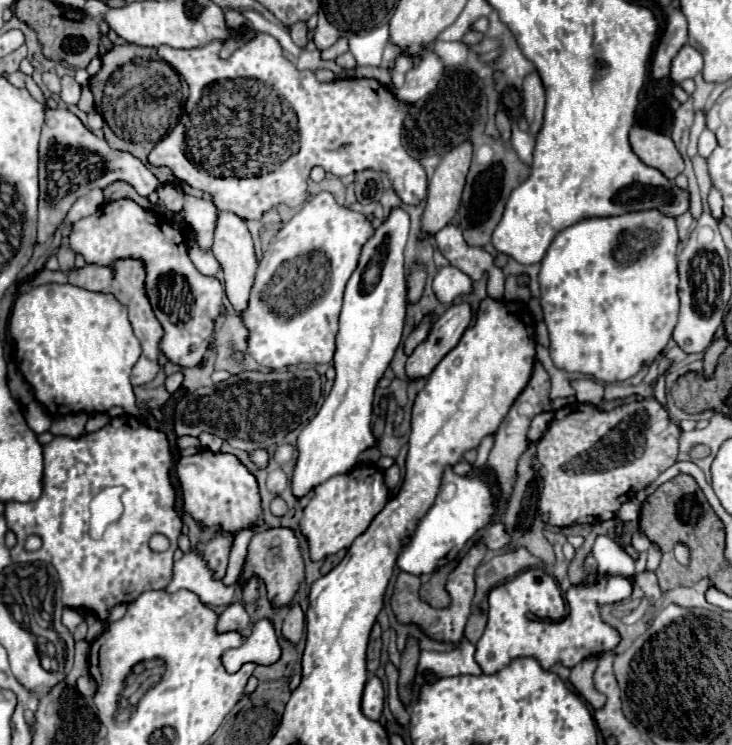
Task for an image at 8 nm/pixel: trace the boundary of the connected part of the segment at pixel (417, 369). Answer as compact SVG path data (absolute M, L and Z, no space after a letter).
M468 302L452 304L436 322L430 338L406 362L406 376L410 380L428 378L440 360L458 346L462 334L474 320L474 310Z

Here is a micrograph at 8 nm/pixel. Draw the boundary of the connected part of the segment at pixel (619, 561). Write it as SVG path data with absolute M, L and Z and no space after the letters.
M598 536L592 548L598 560L598 574L602 576L626 576L634 574L634 560L620 548L620 544L608 536Z

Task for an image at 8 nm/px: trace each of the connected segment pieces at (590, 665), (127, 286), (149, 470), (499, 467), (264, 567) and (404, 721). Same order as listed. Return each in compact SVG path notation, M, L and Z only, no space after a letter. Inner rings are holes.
M588 656L580 664L576 664L570 674L570 684L590 702L592 708L600 708L606 702L606 696L598 694L592 684L592 674L596 666L598 666L598 656Z
M118 258L114 260L112 264L108 266L102 266L102 264L86 264L82 268L72 268L68 272L68 280L70 284L74 286L82 286L86 290L98 290L98 292L112 292L122 304L128 306L128 316L130 316L130 322L132 322L132 328L134 328L134 334L136 338L140 340L142 344L142 356L138 360L138 364L134 366L132 370L132 386L142 386L142 384L148 384L160 370L160 364L158 364L158 354L160 354L160 340L164 336L164 328L162 324L158 322L152 306L150 306L150 300L148 300L148 294L146 294L146 270L144 270L144 262L138 260L138 258Z
M122 414L118 418L112 418L110 424L106 424L104 428L92 432L92 434L86 434L82 438L66 438L66 436L58 436L54 438L50 444L44 446L44 488L42 496L36 500L36 502L26 502L26 504L20 504L20 502L8 502L6 504L6 510L4 510L4 518L8 522L8 530L12 530L18 538L18 544L10 550L12 552L12 562L32 562L32 560L44 560L44 562L50 562L58 576L60 576L60 584L62 584L62 602L64 606L68 608L82 608L82 610L88 610L92 612L96 618L102 620L102 624L108 624L108 616L110 616L110 610L116 606L116 604L122 604L122 602L132 602L134 598L138 598L142 592L146 590L164 590L170 580L172 580L172 568L174 568L174 550L178 548L178 536L182 532L182 522L174 510L174 488L170 484L170 466L172 466L172 454L168 456L168 438L164 432L160 430L154 430L154 428L148 428L144 422L140 422L136 416L132 414ZM106 486L122 486L124 488L124 494L122 494L122 504L124 504L124 512L122 512L122 518L116 522L116 524L110 524L104 538L102 540L92 540L90 536L90 502L92 498L98 494L98 490L104 490ZM30 534L38 534L42 538L42 548L38 552L28 552L24 548L24 542ZM154 534L164 534L168 536L170 540L170 548L166 552L154 552L150 550L148 546L148 540L154 536Z
M536 360L534 362L534 372L530 376L530 382L526 384L526 388L520 392L520 396L516 398L516 402L512 404L508 416L504 418L502 426L496 430L494 434L494 448L490 450L488 456L488 468L494 472L498 486L500 486L500 496L502 500L508 500L512 494L512 486L516 482L516 466L520 456L524 454L526 446L528 446L528 430L530 430L530 422L536 414L544 412L550 404L550 378L546 374L546 370L542 368L542 364Z
M286 526L268 528L250 540L244 580L248 580L252 574L264 580L268 590L268 600L272 602L274 608L282 608L292 602L298 586L304 580L304 560L300 552L300 540L292 528L286 528Z
M388 664L386 674L388 674L388 706L390 706L390 712L394 714L398 724L408 728L410 714L408 714L406 706L402 704L402 700L398 698L398 670L392 664Z

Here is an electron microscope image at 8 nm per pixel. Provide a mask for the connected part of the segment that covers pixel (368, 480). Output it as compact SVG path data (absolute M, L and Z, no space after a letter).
M372 464L354 466L346 474L332 476L330 480L318 484L314 488L314 496L304 508L304 516L300 522L302 534L308 538L310 558L324 560L330 554L336 554L342 548L348 548L362 530L370 524L370 518L382 510L388 502L390 490L384 482L384 472Z

